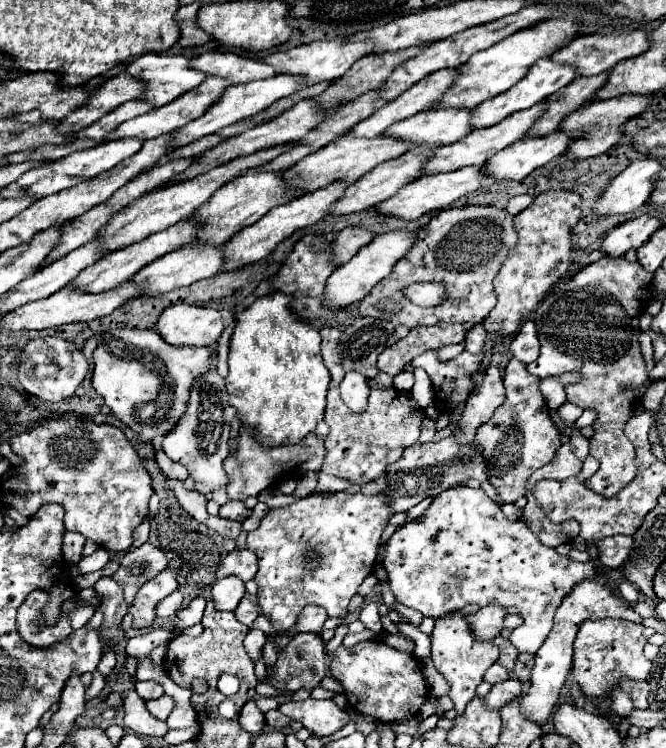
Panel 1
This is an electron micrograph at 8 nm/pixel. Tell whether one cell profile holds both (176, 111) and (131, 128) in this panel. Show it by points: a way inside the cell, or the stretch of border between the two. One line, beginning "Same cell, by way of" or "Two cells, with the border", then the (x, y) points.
Same cell, by way of (154, 123)

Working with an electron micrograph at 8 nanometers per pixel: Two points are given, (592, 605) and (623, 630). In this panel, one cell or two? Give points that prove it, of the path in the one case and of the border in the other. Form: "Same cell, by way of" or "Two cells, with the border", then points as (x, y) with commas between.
Two cells, with the border (571, 673), (573, 667), (574, 641), (576, 640), (580, 627), (586, 621), (612, 618), (628, 620), (634, 623), (642, 624)

